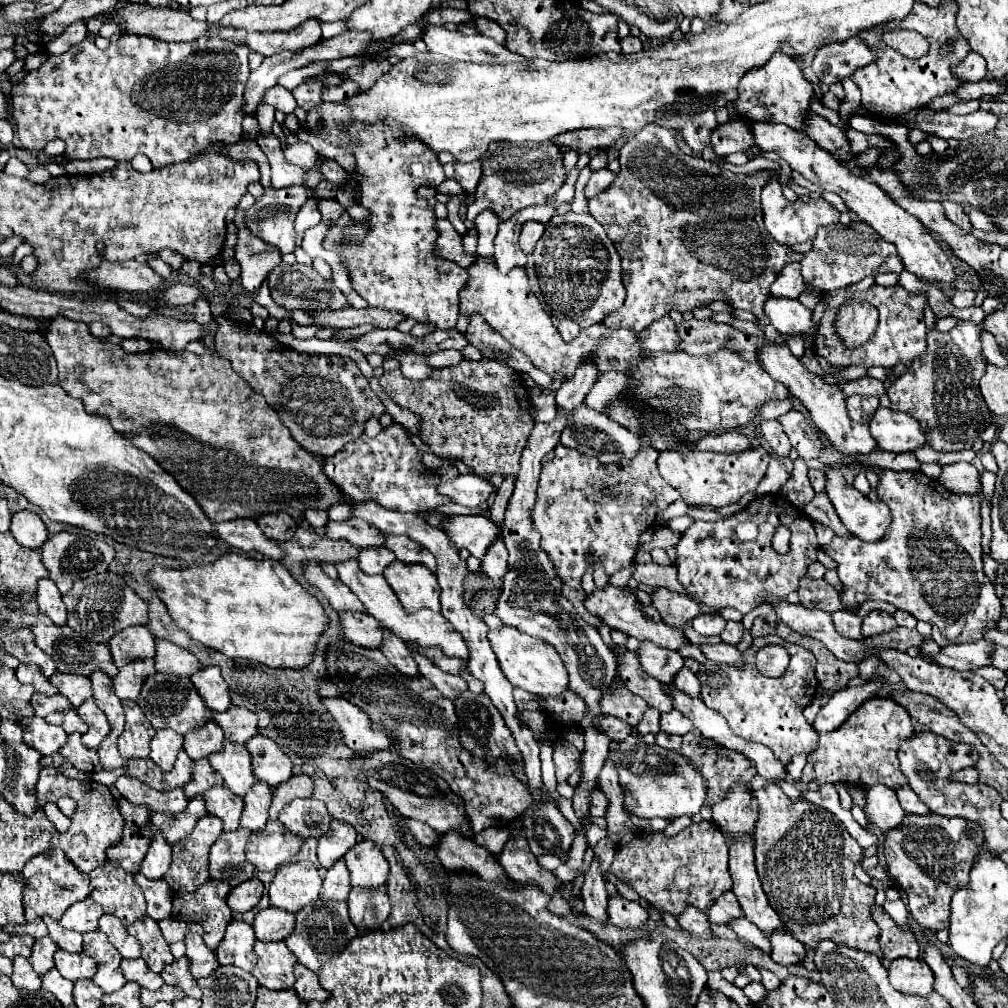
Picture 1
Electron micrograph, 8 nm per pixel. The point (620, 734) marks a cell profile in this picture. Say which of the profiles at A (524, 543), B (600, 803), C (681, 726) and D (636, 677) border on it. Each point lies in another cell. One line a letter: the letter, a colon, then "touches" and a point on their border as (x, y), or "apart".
A: touches (601, 731)
B: apart
C: apart
D: apart

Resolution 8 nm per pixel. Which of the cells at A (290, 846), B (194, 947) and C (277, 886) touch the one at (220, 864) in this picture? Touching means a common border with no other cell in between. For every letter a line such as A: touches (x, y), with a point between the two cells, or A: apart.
A: touches (245, 853)
B: apart
C: apart

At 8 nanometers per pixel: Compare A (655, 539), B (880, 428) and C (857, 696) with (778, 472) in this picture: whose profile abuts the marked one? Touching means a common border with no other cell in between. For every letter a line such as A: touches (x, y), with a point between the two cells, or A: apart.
A: apart
B: apart
C: apart

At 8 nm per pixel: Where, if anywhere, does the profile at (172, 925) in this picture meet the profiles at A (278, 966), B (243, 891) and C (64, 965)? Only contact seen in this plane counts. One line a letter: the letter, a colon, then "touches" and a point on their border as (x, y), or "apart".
A: apart
B: apart
C: apart

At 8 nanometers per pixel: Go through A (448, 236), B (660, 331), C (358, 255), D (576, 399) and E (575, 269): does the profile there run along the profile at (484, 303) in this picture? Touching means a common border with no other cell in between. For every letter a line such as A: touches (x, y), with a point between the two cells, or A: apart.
A: touches (471, 263)
B: touches (640, 346)
C: touches (461, 290)
D: touches (580, 364)
E: touches (546, 309)

